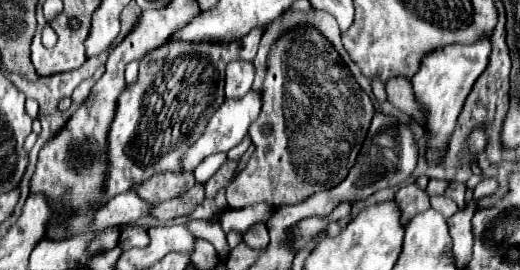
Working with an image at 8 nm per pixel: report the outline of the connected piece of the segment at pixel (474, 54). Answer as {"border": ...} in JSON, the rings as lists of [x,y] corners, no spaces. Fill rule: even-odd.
{"border":[[[480,39],[472,45],[448,45],[426,55],[420,71],[412,77],[418,103],[428,111],[426,131],[428,131],[430,141],[428,141],[426,157],[432,165],[436,165],[442,159],[448,147],[450,133],[458,119],[458,111],[462,111],[462,103],[466,101],[472,85],[484,73],[488,65],[488,57],[490,57],[490,39]]]}

